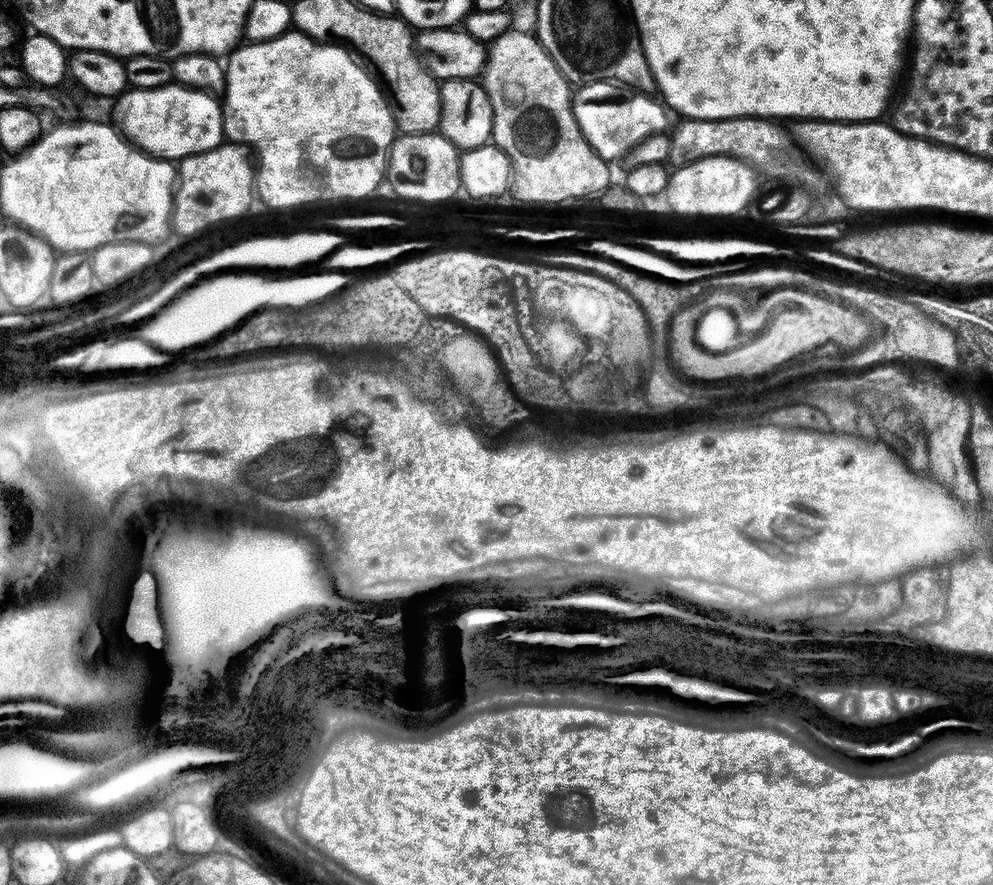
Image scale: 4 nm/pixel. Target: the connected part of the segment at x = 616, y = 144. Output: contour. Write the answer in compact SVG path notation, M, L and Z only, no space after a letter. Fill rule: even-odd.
M588 82L585 85L585 88L575 89L572 109L582 134L602 159L623 161L644 140L669 131L670 112L659 99L648 94L629 94L611 82Z

